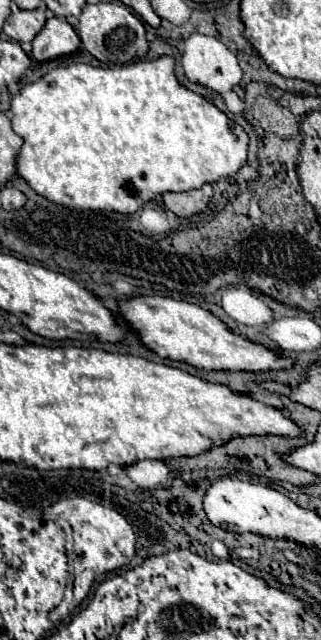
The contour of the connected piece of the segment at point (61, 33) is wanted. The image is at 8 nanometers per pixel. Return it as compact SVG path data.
M52 17L32 41L32 57L36 61L50 61L70 55L80 47L80 37L64 17Z

